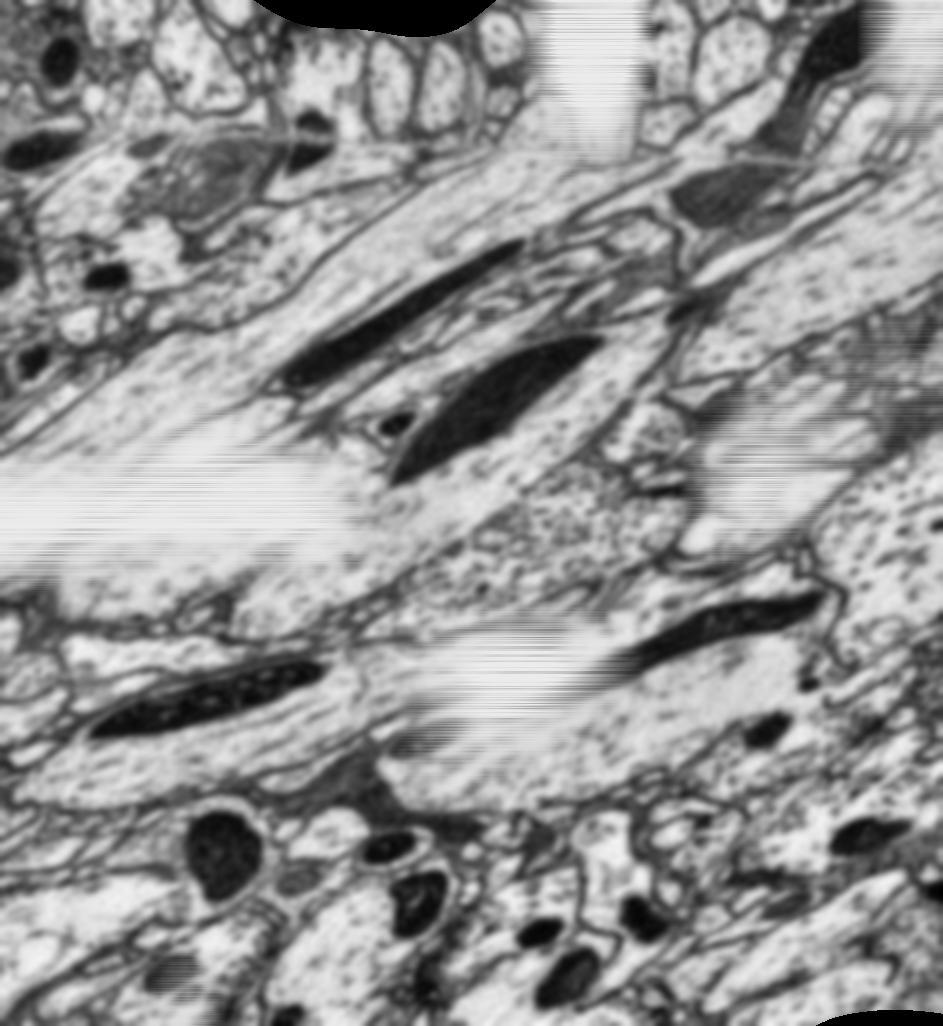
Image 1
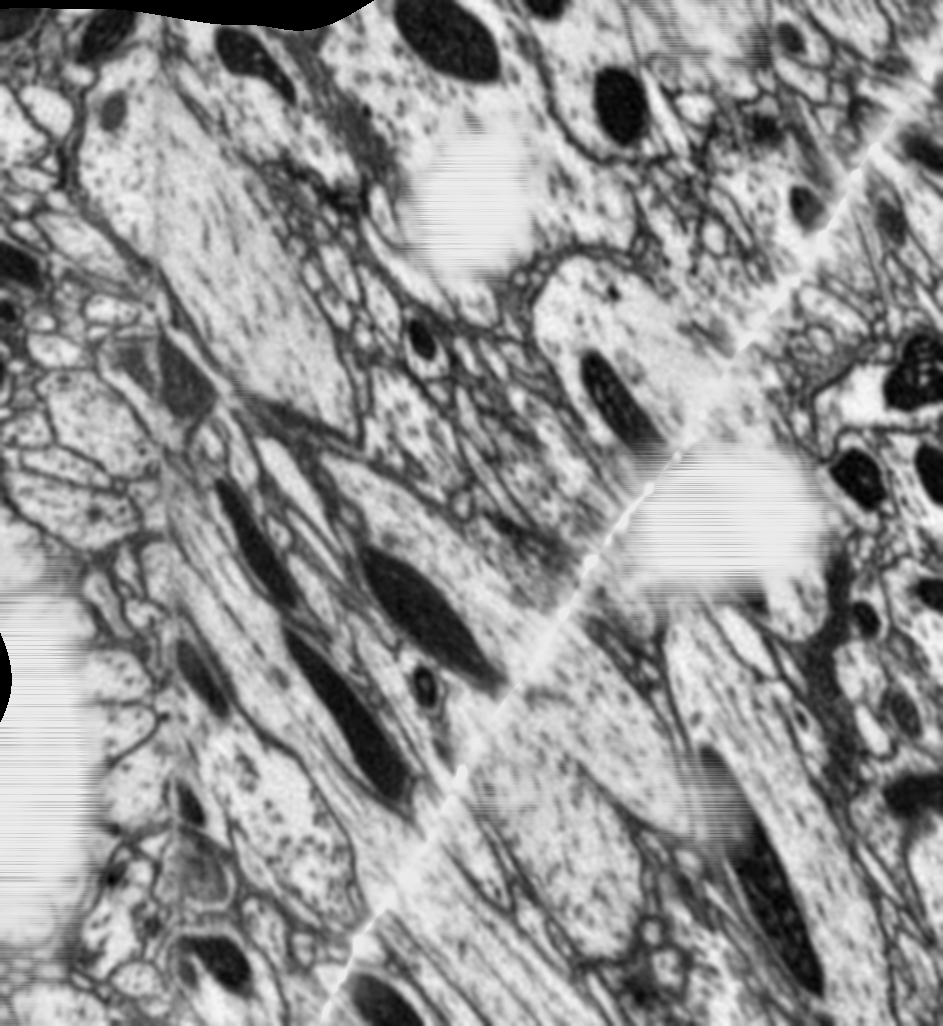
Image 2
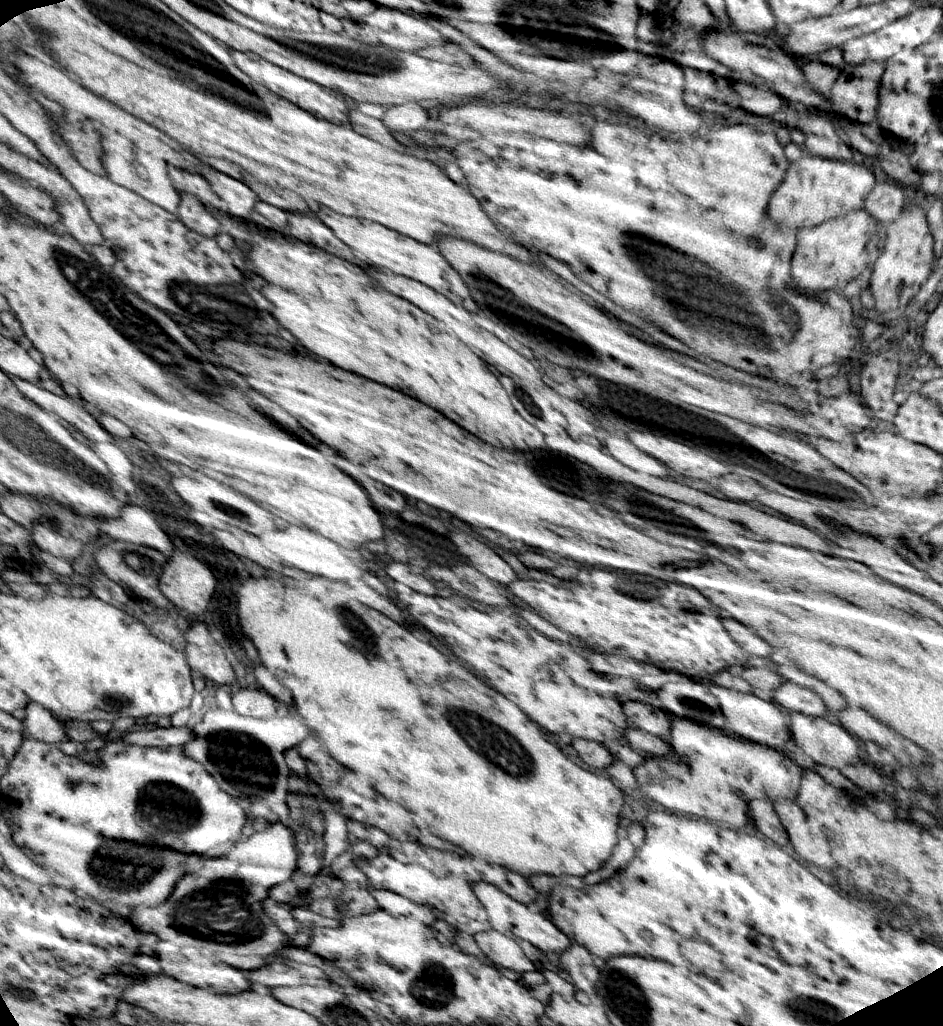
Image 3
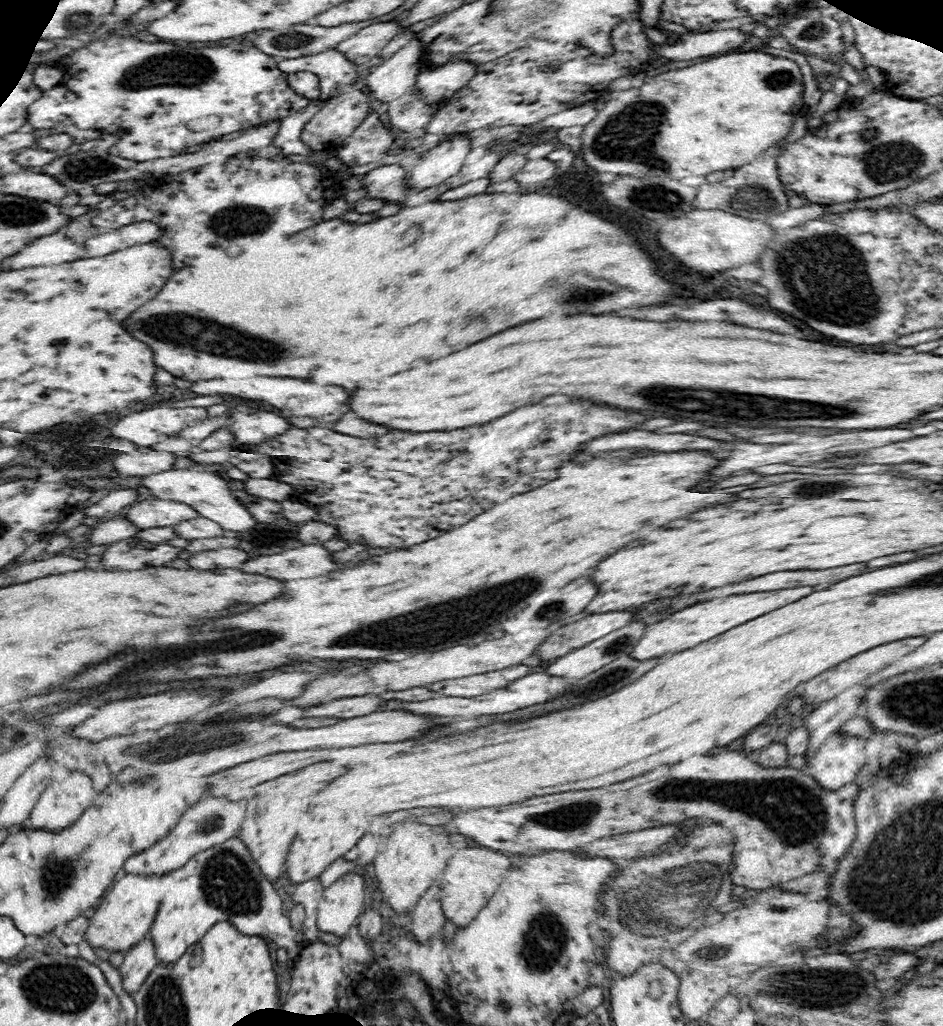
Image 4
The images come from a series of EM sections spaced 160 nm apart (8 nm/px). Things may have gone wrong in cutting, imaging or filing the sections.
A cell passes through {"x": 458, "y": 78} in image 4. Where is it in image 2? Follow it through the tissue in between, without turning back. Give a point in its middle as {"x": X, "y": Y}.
{"x": 911, "y": 394}

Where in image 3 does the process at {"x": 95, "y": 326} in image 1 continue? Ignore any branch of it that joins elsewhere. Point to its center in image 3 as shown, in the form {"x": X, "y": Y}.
{"x": 404, "y": 117}

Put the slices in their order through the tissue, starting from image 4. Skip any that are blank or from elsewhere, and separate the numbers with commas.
4, 1, 2, 3

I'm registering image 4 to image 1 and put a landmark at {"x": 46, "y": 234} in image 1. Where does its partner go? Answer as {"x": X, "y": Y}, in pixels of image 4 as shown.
{"x": 832, "y": 912}

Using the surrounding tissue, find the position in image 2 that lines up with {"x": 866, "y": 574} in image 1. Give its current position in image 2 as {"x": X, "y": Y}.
{"x": 557, "y": 228}

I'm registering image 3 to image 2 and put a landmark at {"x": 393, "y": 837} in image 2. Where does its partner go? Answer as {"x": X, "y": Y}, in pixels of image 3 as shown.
{"x": 452, "y": 244}

